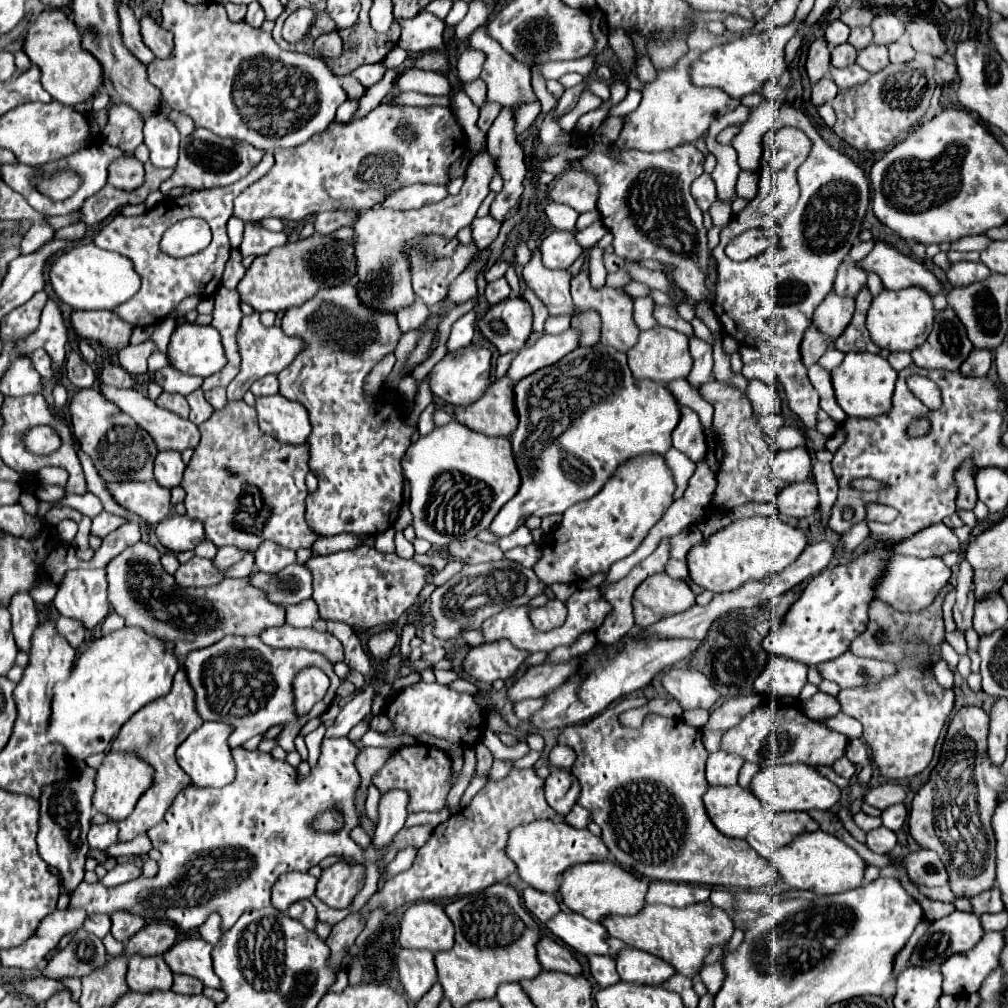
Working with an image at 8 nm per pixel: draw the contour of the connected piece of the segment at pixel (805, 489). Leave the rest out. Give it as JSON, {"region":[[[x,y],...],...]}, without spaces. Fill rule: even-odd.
{"region":[[[808,482],[800,484],[788,484],[780,494],[778,494],[778,508],[780,514],[784,516],[794,516],[794,518],[806,518],[814,514],[818,508],[818,492],[816,486]]]}

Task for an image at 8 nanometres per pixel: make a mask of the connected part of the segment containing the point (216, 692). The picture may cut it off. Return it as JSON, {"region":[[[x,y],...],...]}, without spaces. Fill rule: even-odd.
{"region":[[[228,636],[220,642],[208,646],[208,650],[194,650],[186,662],[184,670],[188,674],[188,682],[196,692],[196,710],[204,722],[224,722],[232,726],[232,734],[228,736],[228,746],[238,748],[246,740],[256,734],[266,732],[272,726],[282,726],[280,736],[276,738],[278,746],[286,752],[294,750],[294,740],[304,728],[304,724],[316,716],[322,716],[330,702],[336,696],[336,688],[340,686],[340,678],[332,670],[332,662],[328,662],[322,654],[308,652],[308,650],[278,650],[264,646],[256,636]],[[226,652],[236,652],[228,656]],[[318,666],[330,678],[330,690],[326,696],[302,718],[296,720],[292,698],[290,698],[290,682],[294,676],[306,668]],[[234,684],[234,686],[232,686]]]}

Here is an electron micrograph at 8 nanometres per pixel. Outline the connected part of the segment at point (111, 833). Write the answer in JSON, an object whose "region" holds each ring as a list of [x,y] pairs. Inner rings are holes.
{"region":[[[106,822],[106,824],[90,824],[90,830],[88,830],[88,846],[90,848],[98,848],[98,850],[104,850],[108,848],[110,844],[116,844],[116,834],[118,834],[118,828],[116,828],[116,822]]]}

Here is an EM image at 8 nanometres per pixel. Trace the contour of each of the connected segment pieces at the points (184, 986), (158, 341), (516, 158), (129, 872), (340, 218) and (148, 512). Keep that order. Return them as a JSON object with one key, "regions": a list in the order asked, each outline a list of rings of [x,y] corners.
{"regions":[[[[176,974],[172,990],[176,994],[188,994],[188,996],[192,996],[192,994],[202,994],[204,984],[200,980],[192,978],[192,976],[180,976],[180,974]]],[[[171,317],[166,318],[154,325],[154,330],[150,340],[156,344],[159,351],[163,353],[167,352],[168,342],[172,332],[175,329],[175,325],[176,320]]],[[[506,106],[502,108],[500,116],[494,120],[494,124],[492,124],[492,128],[488,130],[486,136],[488,136],[488,142],[486,142],[488,154],[492,154],[492,160],[496,162],[496,170],[498,170],[498,174],[500,174],[502,180],[504,180],[502,190],[496,194],[496,198],[494,198],[492,206],[490,206],[490,216],[496,218],[496,222],[504,222],[508,210],[514,208],[514,204],[518,202],[518,198],[520,198],[520,194],[522,194],[522,182],[524,182],[524,178],[526,178],[526,174],[528,174],[528,168],[526,168],[526,164],[524,164],[522,148],[518,146],[516,134],[514,134],[512,108],[506,108]]],[[[122,862],[122,864],[116,864],[104,878],[102,882],[106,886],[116,886],[116,884],[124,884],[128,880],[134,880],[140,876],[140,868],[132,862]]],[[[322,212],[322,214],[314,220],[314,228],[316,228],[316,232],[320,232],[320,234],[328,234],[328,232],[338,230],[340,226],[354,226],[356,220],[358,220],[358,216],[352,216],[352,218],[350,218],[350,214],[346,216],[344,212]]],[[[156,480],[150,482],[106,482],[114,500],[148,524],[158,524],[170,514],[170,490]]]]}

